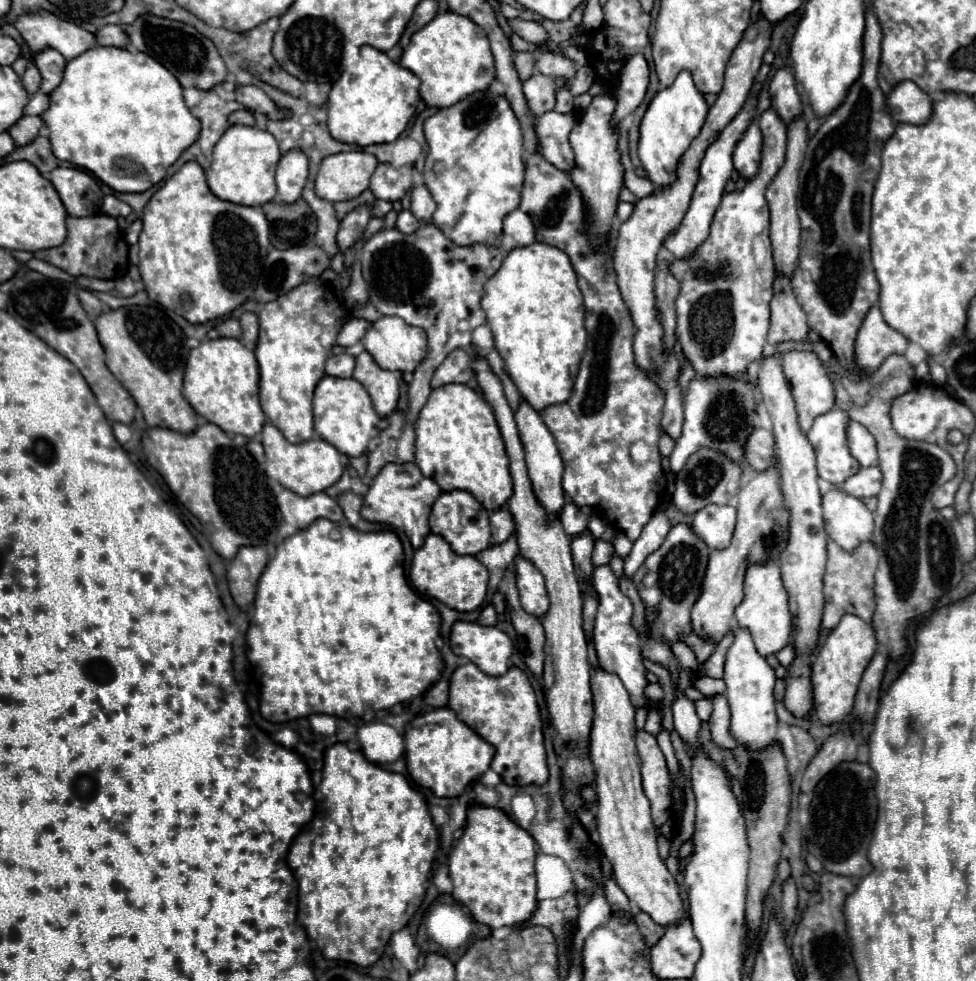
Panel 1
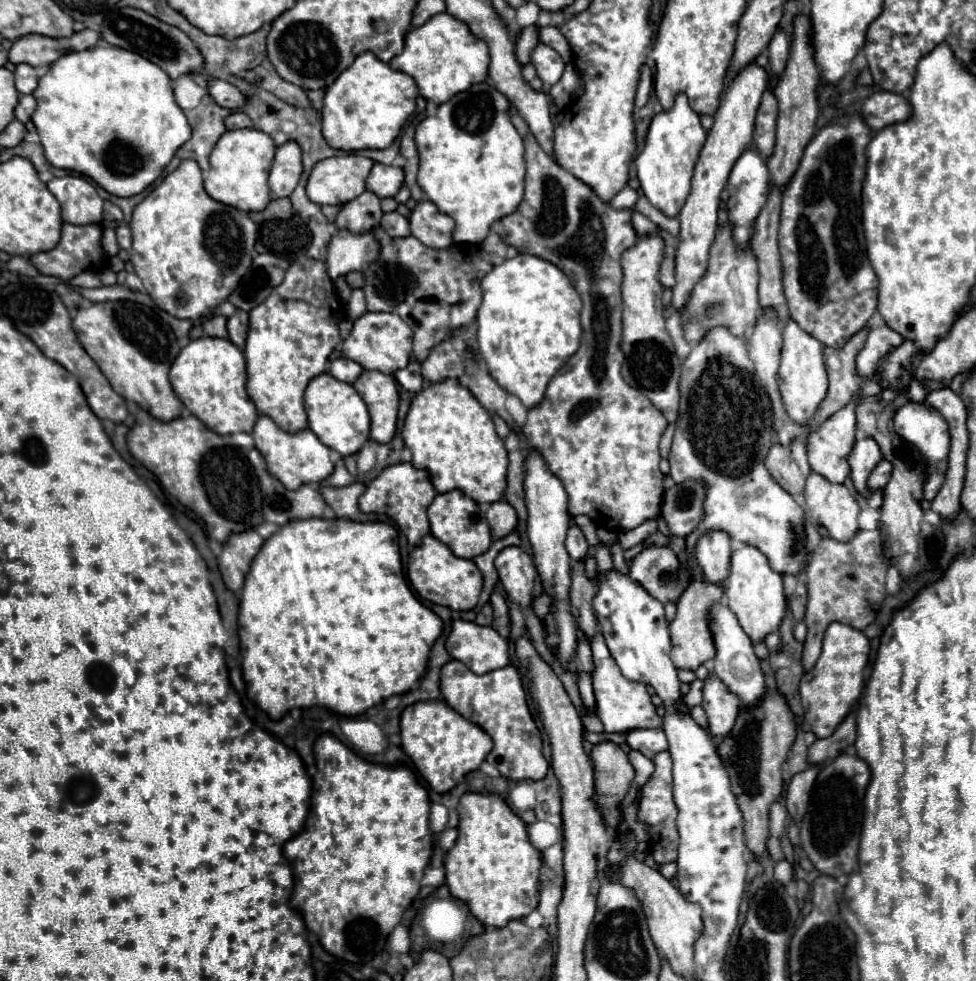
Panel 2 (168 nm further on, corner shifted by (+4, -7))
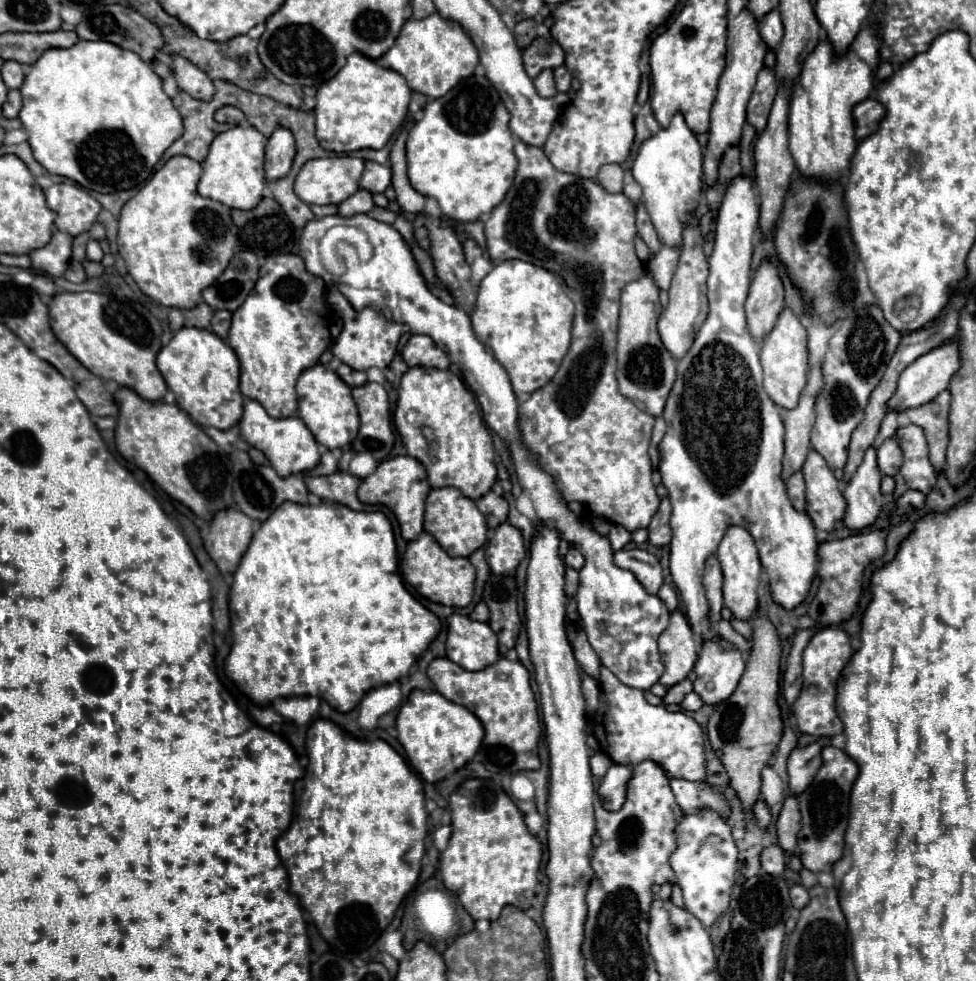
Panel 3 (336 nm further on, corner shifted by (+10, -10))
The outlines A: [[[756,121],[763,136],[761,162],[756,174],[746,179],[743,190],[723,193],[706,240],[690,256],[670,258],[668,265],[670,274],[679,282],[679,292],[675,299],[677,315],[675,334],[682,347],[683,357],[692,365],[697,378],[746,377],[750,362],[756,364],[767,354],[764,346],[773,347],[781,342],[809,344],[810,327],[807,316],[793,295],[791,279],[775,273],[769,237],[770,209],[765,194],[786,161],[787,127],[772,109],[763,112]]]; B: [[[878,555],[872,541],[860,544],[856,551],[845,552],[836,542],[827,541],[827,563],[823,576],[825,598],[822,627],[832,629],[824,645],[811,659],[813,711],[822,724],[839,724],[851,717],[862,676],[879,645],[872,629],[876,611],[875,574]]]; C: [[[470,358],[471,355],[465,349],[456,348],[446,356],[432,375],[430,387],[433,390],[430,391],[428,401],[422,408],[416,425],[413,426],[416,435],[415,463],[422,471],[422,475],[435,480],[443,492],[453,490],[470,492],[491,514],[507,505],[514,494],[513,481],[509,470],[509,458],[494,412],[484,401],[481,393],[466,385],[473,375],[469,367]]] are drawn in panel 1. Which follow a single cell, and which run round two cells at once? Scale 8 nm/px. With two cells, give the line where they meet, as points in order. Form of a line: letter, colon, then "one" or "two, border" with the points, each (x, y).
A: two, border (776, 274), (772, 286), (773, 295), (769, 302), (769, 328), (766, 339), (768, 345)
B: two, border (870, 624), (853, 613), (846, 613), (833, 629)
C: two, border (465, 385), (463, 383), (446, 383), (433, 389)

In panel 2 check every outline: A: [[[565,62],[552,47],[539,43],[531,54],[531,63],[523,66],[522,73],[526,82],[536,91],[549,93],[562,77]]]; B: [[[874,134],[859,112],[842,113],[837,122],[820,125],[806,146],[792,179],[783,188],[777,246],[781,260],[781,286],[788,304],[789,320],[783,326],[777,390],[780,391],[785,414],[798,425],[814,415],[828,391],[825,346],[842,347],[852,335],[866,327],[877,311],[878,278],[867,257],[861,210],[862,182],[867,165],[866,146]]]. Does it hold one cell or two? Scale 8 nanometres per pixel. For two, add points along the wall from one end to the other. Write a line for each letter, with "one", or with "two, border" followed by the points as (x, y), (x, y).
A: two, border (531, 62), (537, 76), (543, 89)
B: two, border (789, 318), (793, 318), (802, 328), (825, 345)

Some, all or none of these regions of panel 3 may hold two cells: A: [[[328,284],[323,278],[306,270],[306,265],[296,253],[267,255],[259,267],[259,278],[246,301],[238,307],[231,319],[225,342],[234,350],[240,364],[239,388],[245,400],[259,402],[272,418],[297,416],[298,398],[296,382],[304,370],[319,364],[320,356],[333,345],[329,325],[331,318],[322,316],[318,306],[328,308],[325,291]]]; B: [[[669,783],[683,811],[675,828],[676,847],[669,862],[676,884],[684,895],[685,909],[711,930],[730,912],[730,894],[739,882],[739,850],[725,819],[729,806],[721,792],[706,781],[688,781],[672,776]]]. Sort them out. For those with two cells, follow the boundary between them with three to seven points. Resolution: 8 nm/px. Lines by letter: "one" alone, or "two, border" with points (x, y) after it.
A: one
B: two, border (683, 813), (692, 812), (701, 806), (707, 805), (724, 817)

